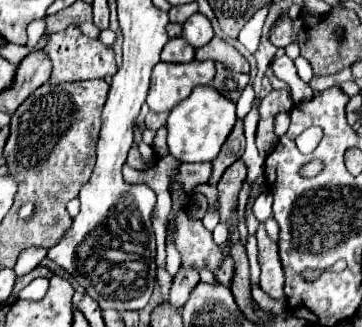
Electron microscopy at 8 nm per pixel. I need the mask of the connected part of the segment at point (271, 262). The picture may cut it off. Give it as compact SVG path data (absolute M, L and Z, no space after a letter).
M260 224L258 232L256 232L256 238L258 238L258 260L260 260L260 268L262 268L262 276L260 276L260 286L262 290L280 300L280 302L288 302L286 294L284 294L284 268L282 268L282 262L280 262L280 256L278 256L278 246L266 236L266 230L264 230L264 224Z

